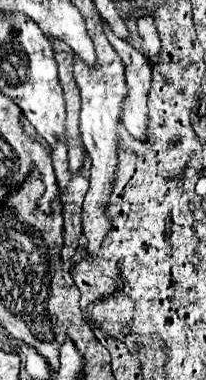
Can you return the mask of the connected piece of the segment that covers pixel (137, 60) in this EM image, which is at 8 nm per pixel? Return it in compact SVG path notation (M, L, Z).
M106 26L106 36L114 50L126 64L126 84L128 84L128 100L124 106L122 124L124 128L140 142L148 140L148 92L150 92L150 60L142 56L136 48L132 48L126 40L112 34Z

